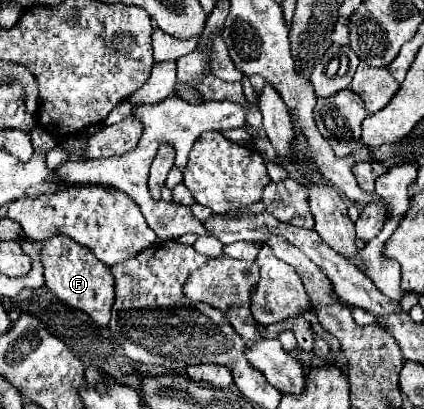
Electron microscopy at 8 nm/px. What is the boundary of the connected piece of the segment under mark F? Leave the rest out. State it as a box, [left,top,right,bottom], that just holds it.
[43,235,113,327]

